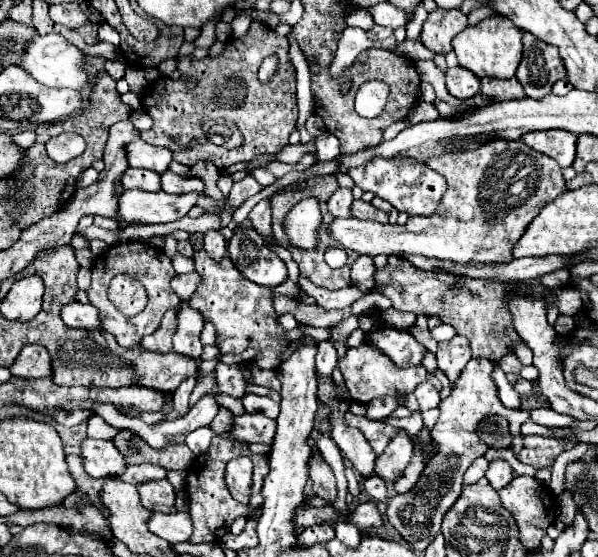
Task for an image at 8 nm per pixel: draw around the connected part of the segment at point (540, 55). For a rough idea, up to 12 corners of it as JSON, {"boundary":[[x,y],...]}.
{"boundary":[[523,31],[517,79],[541,99],[567,79],[557,47]]}

